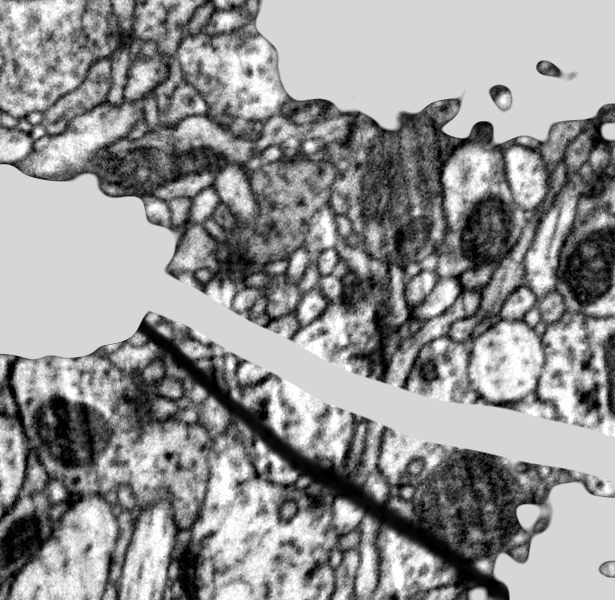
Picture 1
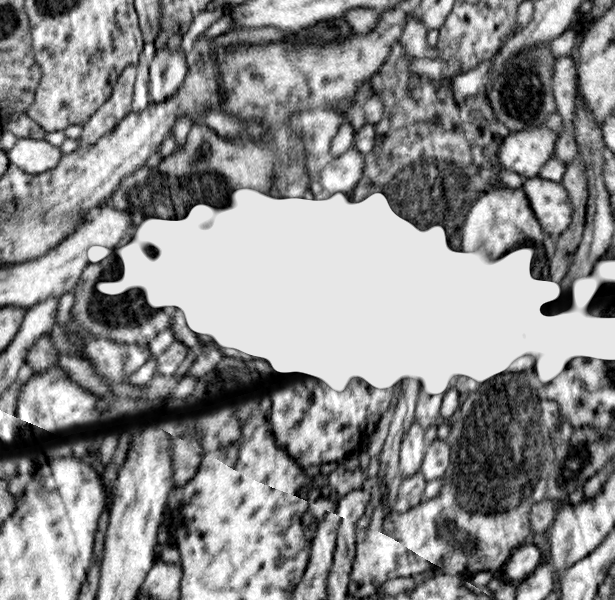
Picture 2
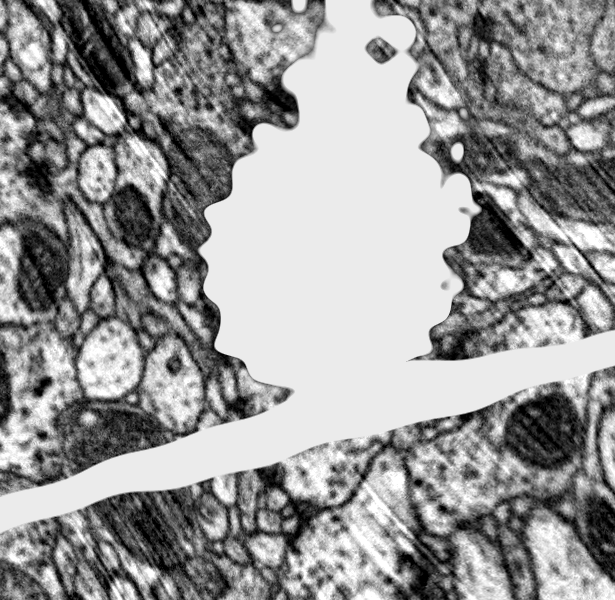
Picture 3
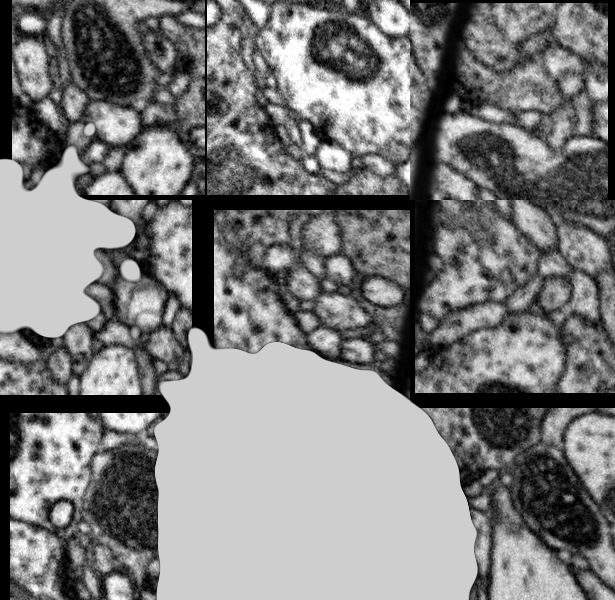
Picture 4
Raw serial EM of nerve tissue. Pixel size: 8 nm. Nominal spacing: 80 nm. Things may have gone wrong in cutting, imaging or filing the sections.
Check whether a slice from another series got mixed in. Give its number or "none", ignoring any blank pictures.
none

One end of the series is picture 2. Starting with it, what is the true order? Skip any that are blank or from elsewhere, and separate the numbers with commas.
2, 1, 3, 4

